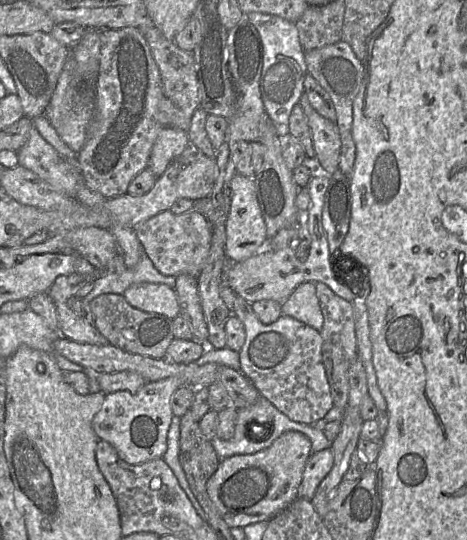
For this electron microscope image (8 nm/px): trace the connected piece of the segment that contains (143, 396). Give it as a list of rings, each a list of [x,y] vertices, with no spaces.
[[[189,363],[180,376],[146,382],[135,391],[119,390],[106,394],[92,420],[98,440],[110,443],[119,457],[129,464],[161,458],[167,449],[167,433],[173,416],[170,404],[173,392],[180,386],[198,388],[217,382],[220,367],[216,363]]]

